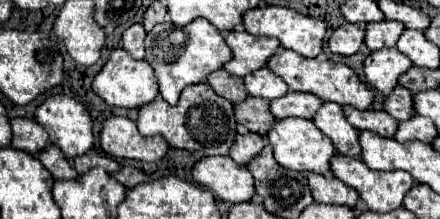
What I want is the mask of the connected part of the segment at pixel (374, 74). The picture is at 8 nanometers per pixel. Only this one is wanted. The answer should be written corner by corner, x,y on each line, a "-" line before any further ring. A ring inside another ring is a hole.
398,48
376,50
364,62
366,82
374,90
388,96
394,90
394,86
398,84
398,78
404,72
408,72
410,66
412,66
410,58
406,58

